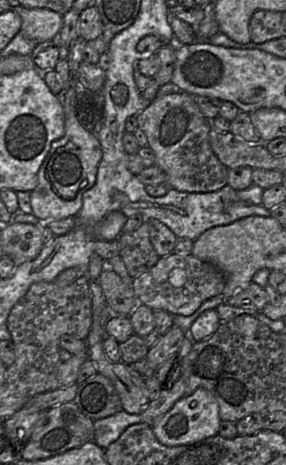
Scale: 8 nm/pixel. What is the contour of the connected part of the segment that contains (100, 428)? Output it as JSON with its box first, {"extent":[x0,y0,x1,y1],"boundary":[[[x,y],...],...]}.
{"extent":[93,410,142,449],"boundary":[[[124,410],[106,418],[93,422],[93,442],[102,449],[106,449],[115,442],[120,435],[131,425],[142,422],[140,414],[129,414]]]}

